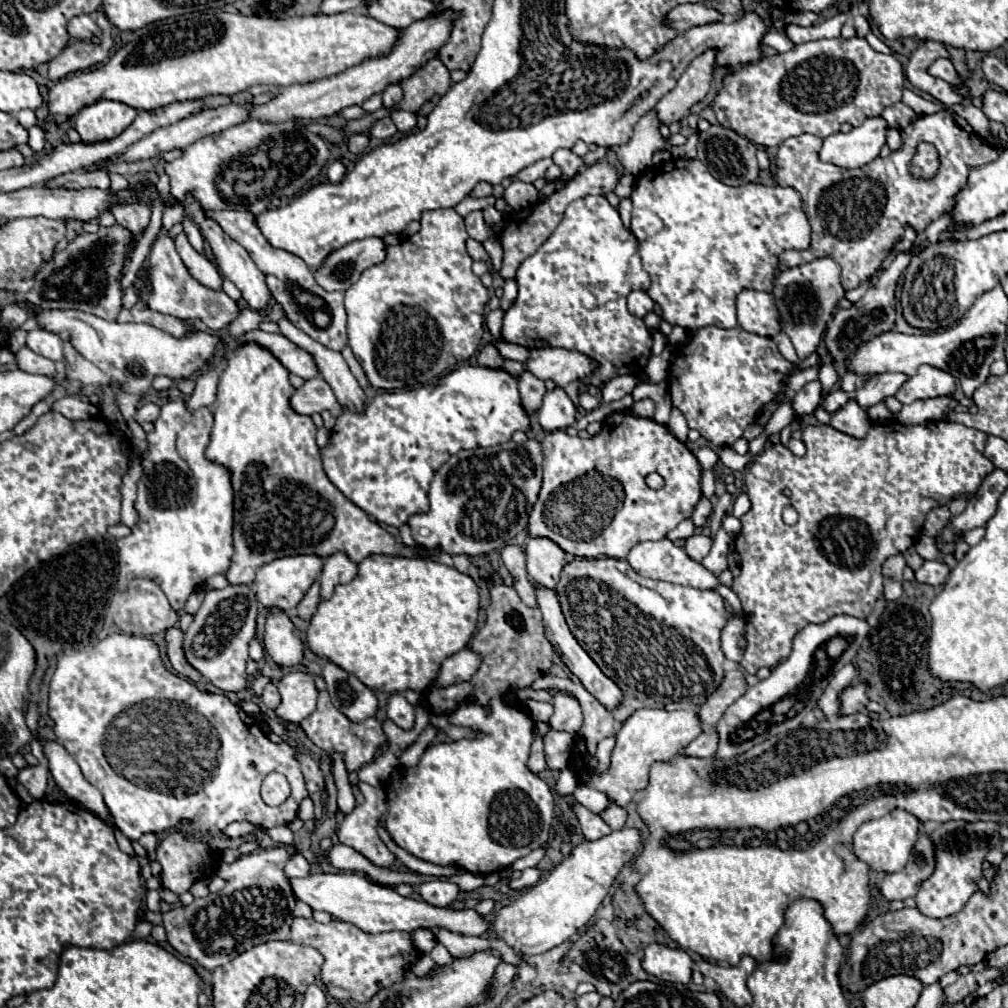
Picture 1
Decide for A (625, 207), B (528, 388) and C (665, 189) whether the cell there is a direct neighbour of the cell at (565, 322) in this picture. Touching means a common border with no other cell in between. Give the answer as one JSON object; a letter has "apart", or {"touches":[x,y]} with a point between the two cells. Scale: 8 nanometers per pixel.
{"A":{"touches":[621,219]},"B":"apart","C":{"touches":[641,258]}}

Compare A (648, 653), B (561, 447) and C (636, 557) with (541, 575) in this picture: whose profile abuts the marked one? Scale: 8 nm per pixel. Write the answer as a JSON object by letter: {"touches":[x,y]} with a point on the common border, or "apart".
{"A":{"touches":[559,574]},"B":{"touches":[550,540]},"C":"apart"}

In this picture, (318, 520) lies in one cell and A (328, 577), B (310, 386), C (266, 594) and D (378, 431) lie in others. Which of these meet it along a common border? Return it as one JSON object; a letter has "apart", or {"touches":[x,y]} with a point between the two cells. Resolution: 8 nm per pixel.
{"A":{"touches":[345,553]},"B":{"touches":[294,409]},"C":{"touches":[286,556]},"D":{"touches":[342,492]}}

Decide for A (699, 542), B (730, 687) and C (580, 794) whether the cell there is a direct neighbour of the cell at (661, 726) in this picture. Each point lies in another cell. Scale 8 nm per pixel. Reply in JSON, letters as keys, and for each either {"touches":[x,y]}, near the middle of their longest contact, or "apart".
{"A":"apart","B":{"touches":[698,719]},"C":{"touches":[595,789]}}

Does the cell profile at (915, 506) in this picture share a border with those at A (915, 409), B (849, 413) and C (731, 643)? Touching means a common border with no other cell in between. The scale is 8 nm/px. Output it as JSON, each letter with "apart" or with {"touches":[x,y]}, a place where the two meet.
{"A":{"touches":[917,424]},"B":{"touches":[849,434]},"C":{"touches":[746,640]}}

